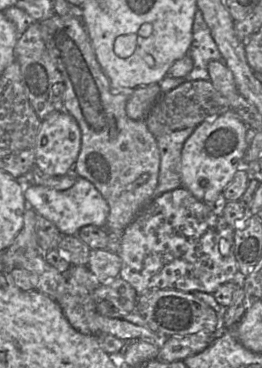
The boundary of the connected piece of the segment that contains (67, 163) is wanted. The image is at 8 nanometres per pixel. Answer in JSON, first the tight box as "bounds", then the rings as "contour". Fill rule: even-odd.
{"bounds":[35,110,81,176],"contour":[[[65,110],[54,111],[41,121],[35,145],[35,166],[48,176],[62,176],[72,169],[81,146],[81,130],[76,119]]]}

